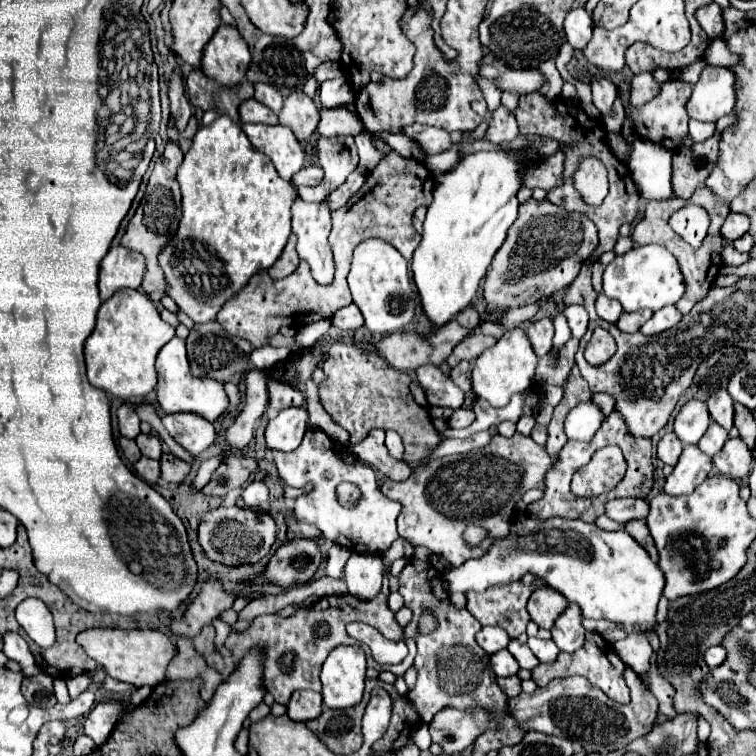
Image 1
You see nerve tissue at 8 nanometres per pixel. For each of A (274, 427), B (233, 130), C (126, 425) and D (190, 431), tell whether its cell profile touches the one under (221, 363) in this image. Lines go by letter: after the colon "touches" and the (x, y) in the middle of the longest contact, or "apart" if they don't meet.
A: apart
B: touches (205, 323)
C: apart
D: apart

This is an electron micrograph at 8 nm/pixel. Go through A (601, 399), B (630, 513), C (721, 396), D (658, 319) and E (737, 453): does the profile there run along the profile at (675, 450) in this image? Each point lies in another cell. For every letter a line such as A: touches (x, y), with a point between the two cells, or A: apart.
A: apart
B: apart
C: apart
D: apart
E: apart

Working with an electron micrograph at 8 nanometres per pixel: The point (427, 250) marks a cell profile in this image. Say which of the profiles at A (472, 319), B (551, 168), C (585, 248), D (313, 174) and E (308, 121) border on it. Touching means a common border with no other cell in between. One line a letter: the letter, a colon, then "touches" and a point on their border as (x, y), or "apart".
A: touches (461, 310)
B: touches (532, 169)
C: touches (500, 247)
D: apart
E: apart

